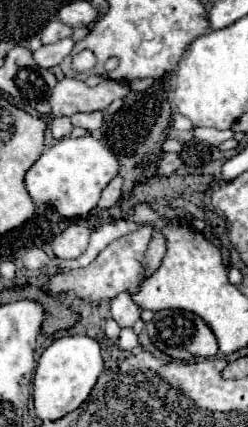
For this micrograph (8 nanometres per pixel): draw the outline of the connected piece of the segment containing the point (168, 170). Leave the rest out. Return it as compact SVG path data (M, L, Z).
M165 153L157 171L159 171L161 175L165 175L165 177L171 177L181 165L183 165L183 163L181 163L181 157L179 157L177 153Z

